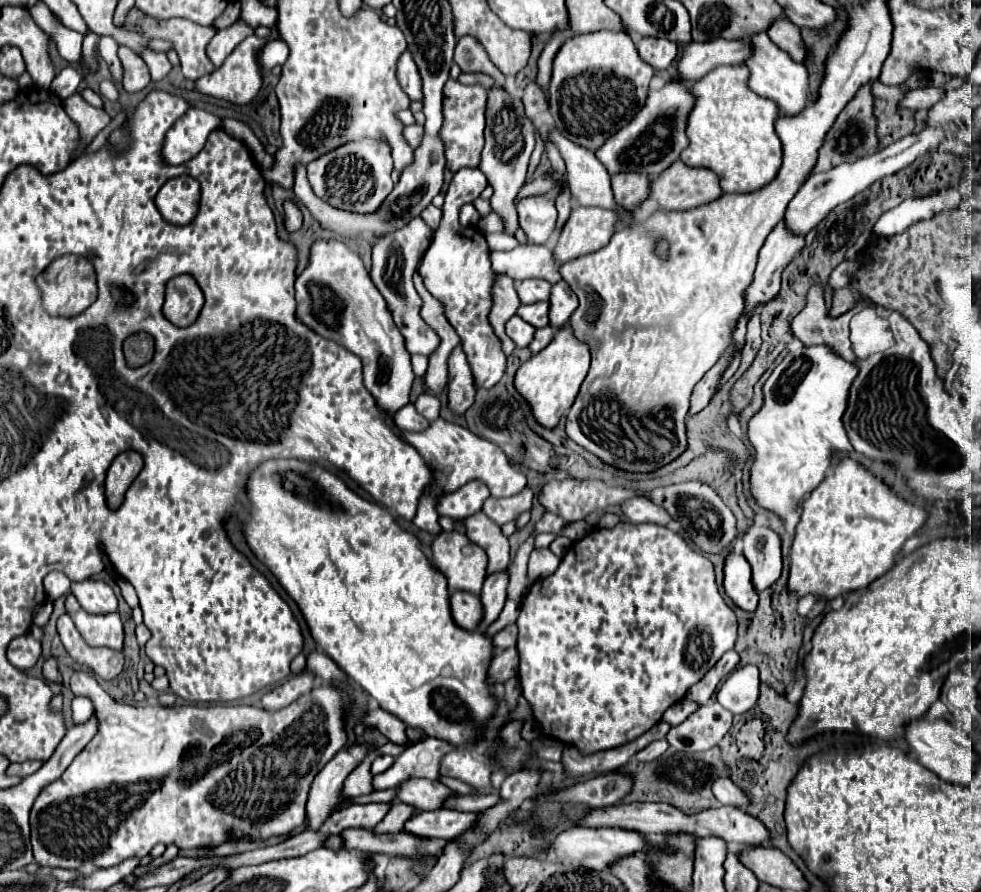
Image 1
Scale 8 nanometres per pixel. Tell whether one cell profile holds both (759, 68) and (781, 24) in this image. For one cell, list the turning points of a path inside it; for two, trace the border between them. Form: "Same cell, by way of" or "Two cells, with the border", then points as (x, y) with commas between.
Two cells, with the border (767, 32), (768, 37), (782, 51), (788, 53), (796, 63), (803, 63)

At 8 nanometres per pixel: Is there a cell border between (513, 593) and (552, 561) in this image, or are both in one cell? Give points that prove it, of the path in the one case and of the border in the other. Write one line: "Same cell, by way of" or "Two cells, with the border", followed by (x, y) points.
Two cells, with the border (531, 583), (527, 576), (527, 564), (529, 562), (530, 554), (535, 548)

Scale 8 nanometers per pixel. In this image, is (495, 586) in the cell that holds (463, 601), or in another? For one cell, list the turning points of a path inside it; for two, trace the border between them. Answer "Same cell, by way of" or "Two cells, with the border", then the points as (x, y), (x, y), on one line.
Two cells, with the border (479, 595), (480, 599), (482, 600), (484, 610), (483, 619), (480, 623), (479, 630)

